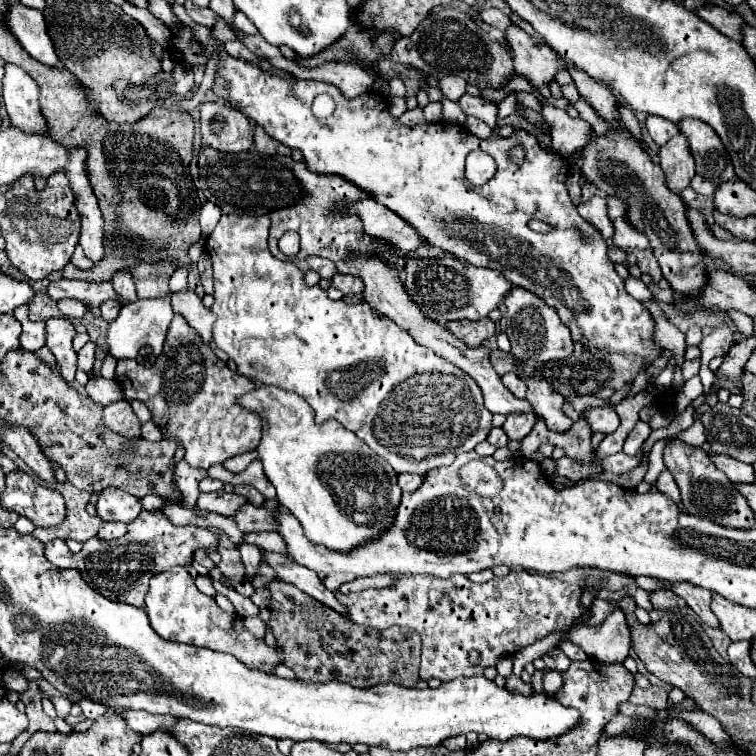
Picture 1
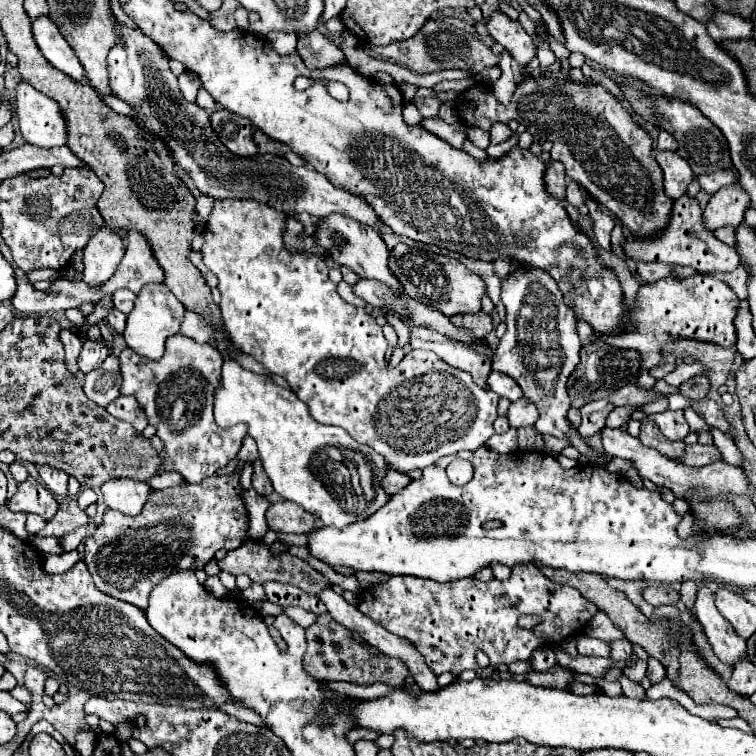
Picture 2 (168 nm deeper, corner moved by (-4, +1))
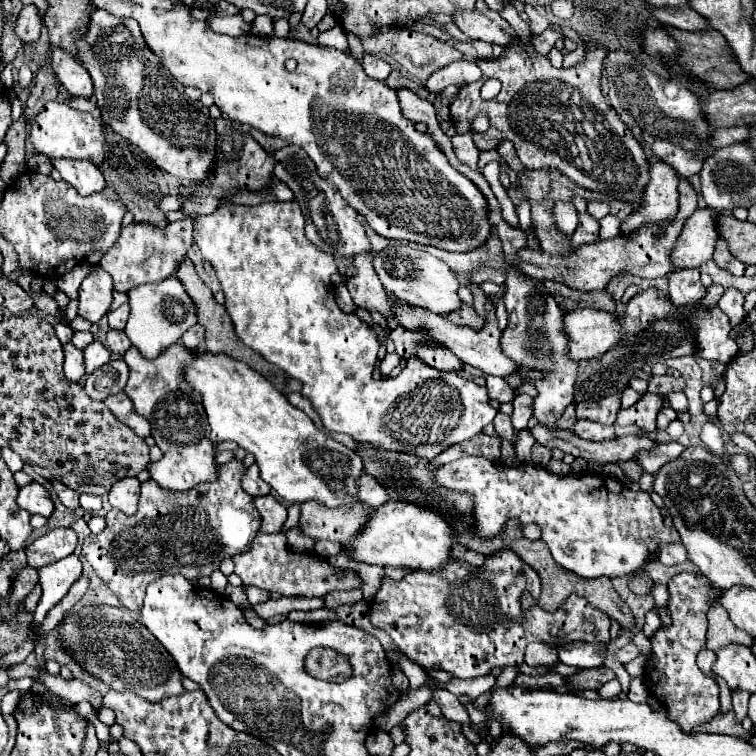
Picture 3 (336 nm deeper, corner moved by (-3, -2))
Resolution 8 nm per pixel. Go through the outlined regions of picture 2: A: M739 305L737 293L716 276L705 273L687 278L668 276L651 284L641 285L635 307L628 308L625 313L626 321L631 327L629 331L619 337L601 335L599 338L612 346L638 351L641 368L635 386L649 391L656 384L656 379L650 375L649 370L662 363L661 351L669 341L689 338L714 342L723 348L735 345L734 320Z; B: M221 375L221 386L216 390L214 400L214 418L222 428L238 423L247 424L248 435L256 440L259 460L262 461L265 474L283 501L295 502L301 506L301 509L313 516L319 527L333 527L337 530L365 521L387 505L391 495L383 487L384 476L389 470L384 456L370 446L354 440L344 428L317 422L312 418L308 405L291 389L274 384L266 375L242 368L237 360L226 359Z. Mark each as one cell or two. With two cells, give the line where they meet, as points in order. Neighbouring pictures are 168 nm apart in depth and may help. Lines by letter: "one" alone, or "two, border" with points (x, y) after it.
A: one
B: one

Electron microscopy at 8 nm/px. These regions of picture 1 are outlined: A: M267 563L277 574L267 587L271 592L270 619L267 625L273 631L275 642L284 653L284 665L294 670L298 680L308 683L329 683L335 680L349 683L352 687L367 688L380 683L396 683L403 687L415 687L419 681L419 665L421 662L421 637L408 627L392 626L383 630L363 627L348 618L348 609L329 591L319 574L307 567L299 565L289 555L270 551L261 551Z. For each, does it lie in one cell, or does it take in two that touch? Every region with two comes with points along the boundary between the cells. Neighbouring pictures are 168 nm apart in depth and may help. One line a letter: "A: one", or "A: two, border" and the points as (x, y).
A: two, border (276, 579), (295, 586), (347, 618)

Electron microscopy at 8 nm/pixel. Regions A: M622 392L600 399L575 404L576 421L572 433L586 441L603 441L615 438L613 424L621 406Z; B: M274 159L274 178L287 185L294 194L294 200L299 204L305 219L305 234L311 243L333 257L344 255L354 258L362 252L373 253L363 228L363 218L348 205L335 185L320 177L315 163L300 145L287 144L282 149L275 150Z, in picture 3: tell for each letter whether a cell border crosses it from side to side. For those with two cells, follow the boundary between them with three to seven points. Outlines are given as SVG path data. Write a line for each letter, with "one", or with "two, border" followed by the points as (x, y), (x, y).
A: two, border (576, 418), (585, 417), (589, 420), (611, 426)
B: one

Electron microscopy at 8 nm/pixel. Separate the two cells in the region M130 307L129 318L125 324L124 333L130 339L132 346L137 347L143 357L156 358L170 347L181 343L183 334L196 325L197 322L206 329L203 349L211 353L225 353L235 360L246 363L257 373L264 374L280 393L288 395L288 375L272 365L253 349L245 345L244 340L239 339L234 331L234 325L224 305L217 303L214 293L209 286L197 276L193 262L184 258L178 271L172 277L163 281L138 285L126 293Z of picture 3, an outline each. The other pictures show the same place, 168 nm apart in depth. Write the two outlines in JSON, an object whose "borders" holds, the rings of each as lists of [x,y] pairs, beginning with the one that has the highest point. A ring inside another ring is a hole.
{"borders":[[[[185,257],[184,260],[182,260],[182,264],[180,264],[178,271],[176,271],[175,276],[183,283],[188,296],[194,301],[195,308],[198,309],[198,322],[206,329],[203,349],[214,354],[223,352],[229,355],[229,357],[235,358],[235,360],[246,363],[252,367],[254,371],[257,371],[257,373],[264,374],[264,377],[269,380],[280,393],[284,393],[285,396],[287,396],[289,392],[287,385],[288,375],[276,365],[272,365],[269,361],[266,361],[259,353],[247,347],[244,340],[237,337],[234,331],[234,325],[229,318],[225,306],[217,303],[215,297],[213,297],[214,293],[209,289],[209,286],[197,276],[193,262]]],[[[177,276],[163,281],[138,285],[126,293],[130,307],[124,333],[132,346],[137,347],[143,357],[156,358],[170,347],[181,343],[183,334],[198,322],[198,309],[188,296],[185,286]]]]}

